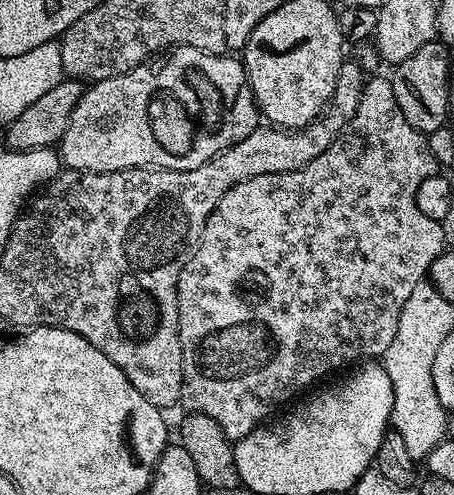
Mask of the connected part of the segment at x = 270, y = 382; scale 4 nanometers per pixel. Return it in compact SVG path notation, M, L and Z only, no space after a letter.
M383 74L372 75L364 83L359 109L355 111L349 128L336 138L325 154L313 158L313 162L301 170L261 174L230 188L221 202L217 202L213 214L209 214L205 230L195 247L195 255L187 261L179 275L177 310L179 341L183 351L183 385L179 398L187 412L209 414L209 418L223 427L233 442L245 438L254 428L274 417L282 404L290 405L302 388L310 389L318 385L318 380L329 375L334 368L343 368L346 364L355 366L383 357L397 334L397 322L401 318L401 310L405 310L405 301L419 284L424 283L424 279L415 276L415 195L419 183L437 168L435 159L425 154L426 135L418 132L409 118L401 114L401 106L397 106L390 79L386 75L383 77Z

